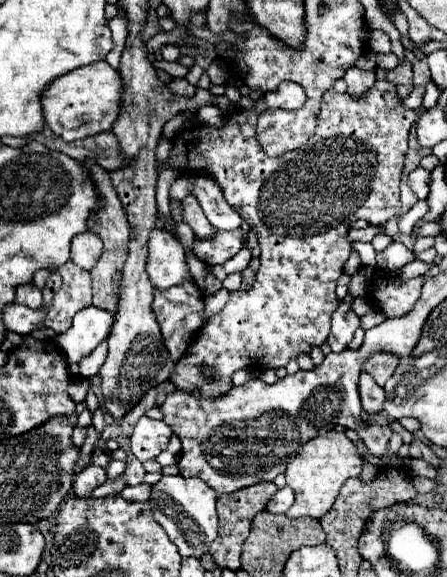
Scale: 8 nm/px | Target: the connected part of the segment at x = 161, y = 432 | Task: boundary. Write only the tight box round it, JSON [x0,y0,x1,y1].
[131,417,173,461]

